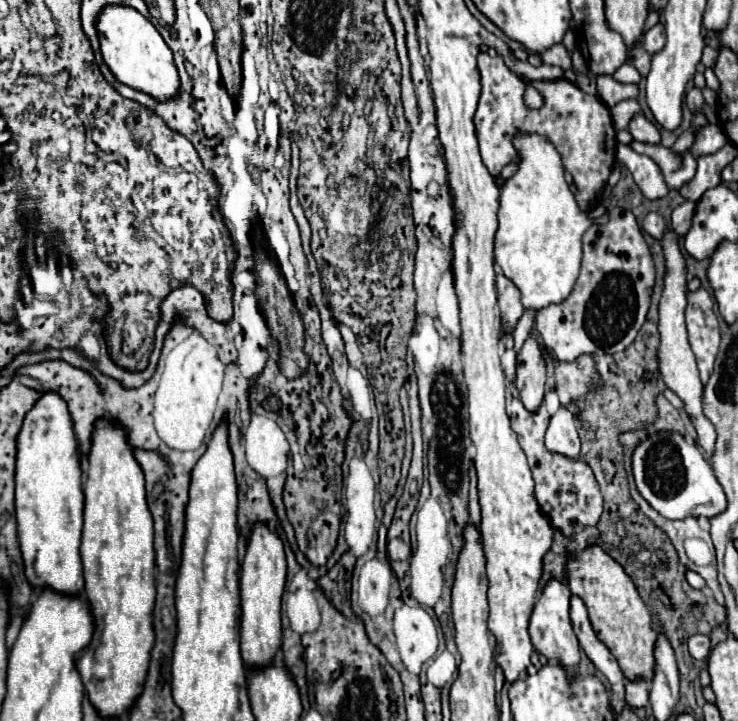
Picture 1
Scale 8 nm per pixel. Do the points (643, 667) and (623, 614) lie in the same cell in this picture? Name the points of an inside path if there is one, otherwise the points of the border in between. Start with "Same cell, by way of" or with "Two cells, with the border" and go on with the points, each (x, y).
Same cell, by way of (637, 660)

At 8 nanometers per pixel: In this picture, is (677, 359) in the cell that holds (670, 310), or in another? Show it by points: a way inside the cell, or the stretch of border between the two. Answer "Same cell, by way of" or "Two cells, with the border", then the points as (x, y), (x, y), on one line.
Same cell, by way of (670, 335)

